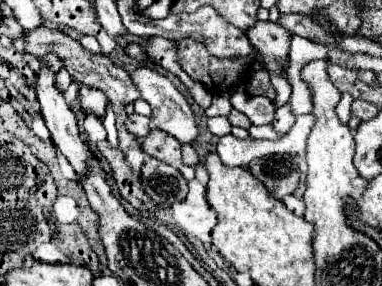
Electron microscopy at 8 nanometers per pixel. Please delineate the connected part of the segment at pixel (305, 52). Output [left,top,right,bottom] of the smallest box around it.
[290,34,330,70]

